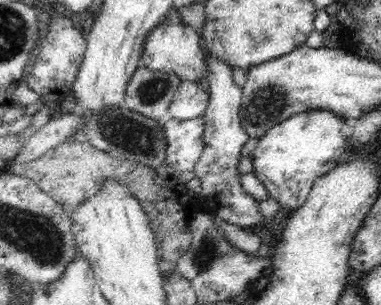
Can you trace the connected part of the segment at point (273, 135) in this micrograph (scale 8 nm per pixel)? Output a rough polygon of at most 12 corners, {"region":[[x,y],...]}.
{"region":[[302,111],[259,137],[254,176],[288,212],[346,151],[346,119]]}

